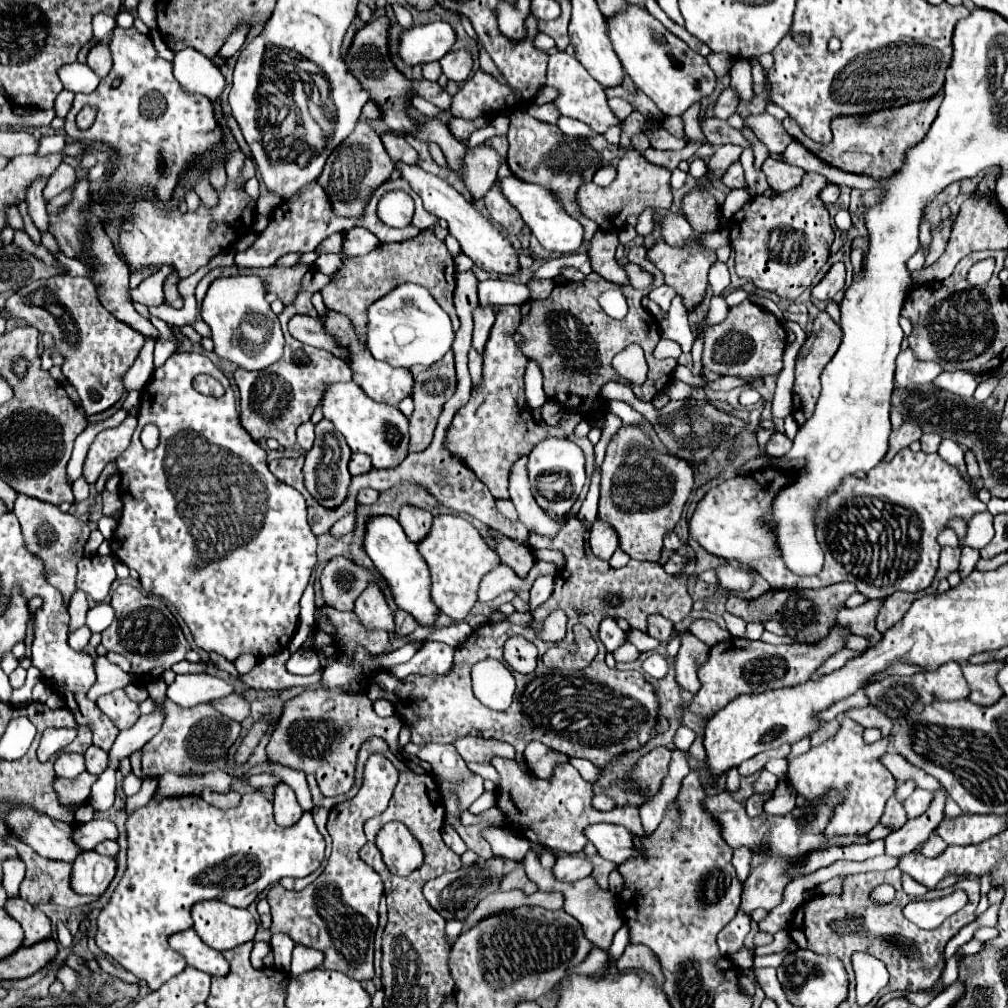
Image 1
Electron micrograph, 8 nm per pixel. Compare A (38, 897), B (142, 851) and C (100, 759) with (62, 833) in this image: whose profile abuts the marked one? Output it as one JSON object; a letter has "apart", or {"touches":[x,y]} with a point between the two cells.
{"A":{"touches":[43,856]},"B":"apart","C":"apart"}

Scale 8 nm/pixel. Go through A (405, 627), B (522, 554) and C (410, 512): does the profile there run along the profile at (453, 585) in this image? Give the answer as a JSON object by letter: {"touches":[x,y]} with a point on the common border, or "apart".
{"A":"apart","B":{"touches":[496,554]},"C":{"touches":[429,531]}}

